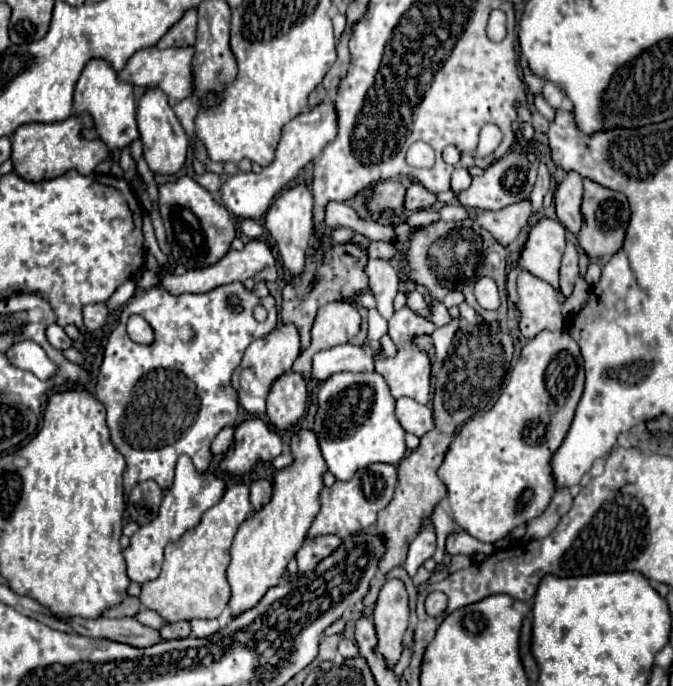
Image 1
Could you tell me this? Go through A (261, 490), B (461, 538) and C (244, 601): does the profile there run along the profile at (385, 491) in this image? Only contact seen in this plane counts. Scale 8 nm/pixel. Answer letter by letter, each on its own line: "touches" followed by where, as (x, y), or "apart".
A: apart
B: apart
C: touches (317, 512)

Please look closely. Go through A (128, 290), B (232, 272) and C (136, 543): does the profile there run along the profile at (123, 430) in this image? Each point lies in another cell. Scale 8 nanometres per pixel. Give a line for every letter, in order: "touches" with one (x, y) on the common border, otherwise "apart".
A: touches (130, 297)
B: touches (198, 293)
C: touches (191, 463)

